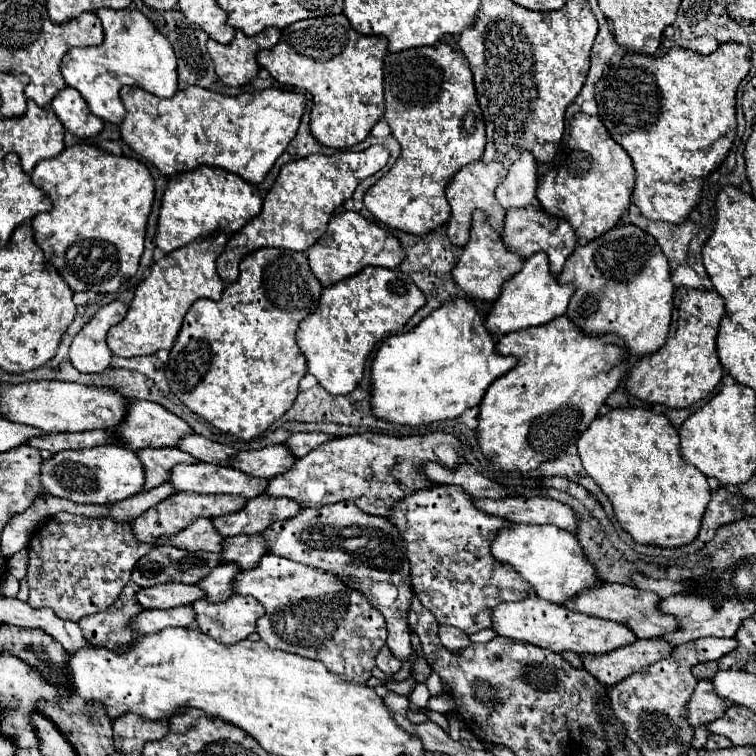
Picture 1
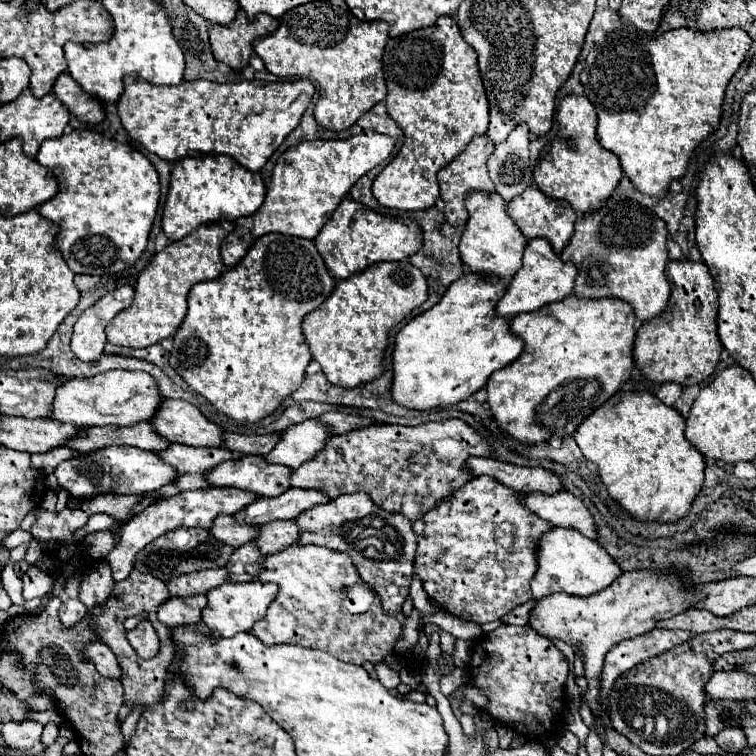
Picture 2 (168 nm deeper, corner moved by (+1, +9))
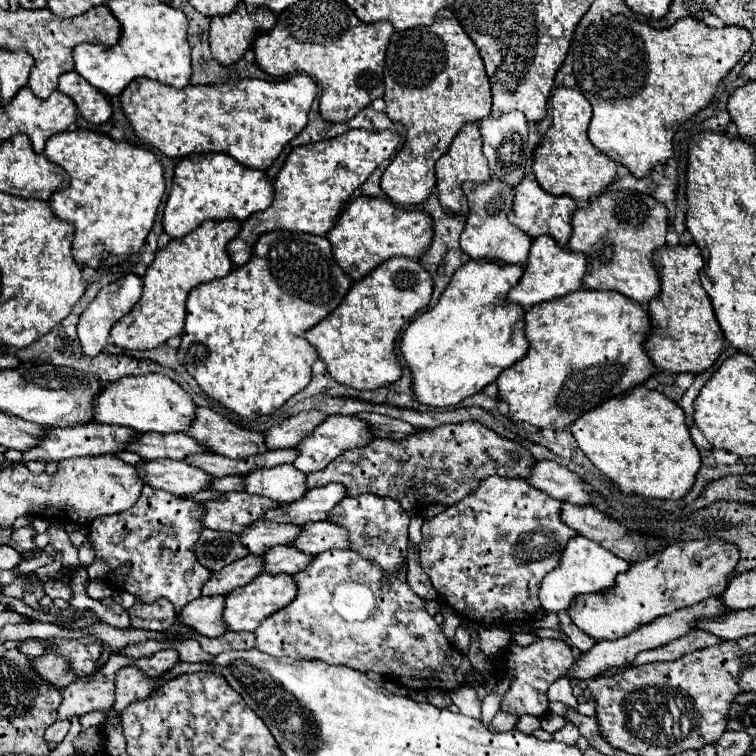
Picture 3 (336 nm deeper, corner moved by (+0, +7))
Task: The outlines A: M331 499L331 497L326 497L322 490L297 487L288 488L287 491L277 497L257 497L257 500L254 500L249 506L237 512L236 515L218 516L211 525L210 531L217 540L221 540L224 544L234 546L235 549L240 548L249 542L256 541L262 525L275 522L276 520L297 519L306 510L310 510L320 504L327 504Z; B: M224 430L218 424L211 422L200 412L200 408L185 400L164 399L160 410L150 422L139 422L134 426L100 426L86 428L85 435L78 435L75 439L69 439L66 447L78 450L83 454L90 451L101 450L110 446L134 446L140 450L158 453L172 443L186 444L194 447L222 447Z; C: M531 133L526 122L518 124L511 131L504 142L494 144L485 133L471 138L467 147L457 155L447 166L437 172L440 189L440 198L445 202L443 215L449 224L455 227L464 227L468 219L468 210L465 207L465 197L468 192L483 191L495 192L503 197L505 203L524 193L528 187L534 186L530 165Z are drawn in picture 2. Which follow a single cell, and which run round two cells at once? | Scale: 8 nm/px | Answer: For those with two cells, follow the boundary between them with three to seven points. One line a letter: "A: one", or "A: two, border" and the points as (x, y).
A: two, border (234, 515), (239, 522), (256, 524), (259, 527)
B: two, border (150, 422), (162, 437), (172, 442)
C: two, border (494, 144), (491, 153), (486, 159), (486, 168), (488, 177), (496, 190)

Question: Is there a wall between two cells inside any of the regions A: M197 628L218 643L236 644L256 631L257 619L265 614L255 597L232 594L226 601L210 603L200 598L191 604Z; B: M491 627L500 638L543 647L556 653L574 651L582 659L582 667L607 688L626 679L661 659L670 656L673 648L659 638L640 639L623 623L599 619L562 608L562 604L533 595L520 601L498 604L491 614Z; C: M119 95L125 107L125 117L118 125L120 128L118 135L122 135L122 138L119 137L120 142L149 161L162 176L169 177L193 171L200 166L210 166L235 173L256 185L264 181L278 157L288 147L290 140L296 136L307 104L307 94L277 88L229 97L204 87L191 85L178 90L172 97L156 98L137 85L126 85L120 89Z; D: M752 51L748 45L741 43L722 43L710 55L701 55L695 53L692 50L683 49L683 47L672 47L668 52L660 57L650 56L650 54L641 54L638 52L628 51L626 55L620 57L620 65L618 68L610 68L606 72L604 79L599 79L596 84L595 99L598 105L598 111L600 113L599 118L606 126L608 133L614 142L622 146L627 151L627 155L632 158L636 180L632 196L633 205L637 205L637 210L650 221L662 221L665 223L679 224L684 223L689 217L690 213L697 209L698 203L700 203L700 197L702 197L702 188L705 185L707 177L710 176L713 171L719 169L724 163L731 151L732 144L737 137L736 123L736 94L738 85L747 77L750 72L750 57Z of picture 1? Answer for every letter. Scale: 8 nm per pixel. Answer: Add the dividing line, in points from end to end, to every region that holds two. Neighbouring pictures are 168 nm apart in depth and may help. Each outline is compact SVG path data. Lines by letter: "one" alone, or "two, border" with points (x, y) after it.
A: one
B: two, border (637, 640), (600, 654), (579, 654)
C: one
D: one

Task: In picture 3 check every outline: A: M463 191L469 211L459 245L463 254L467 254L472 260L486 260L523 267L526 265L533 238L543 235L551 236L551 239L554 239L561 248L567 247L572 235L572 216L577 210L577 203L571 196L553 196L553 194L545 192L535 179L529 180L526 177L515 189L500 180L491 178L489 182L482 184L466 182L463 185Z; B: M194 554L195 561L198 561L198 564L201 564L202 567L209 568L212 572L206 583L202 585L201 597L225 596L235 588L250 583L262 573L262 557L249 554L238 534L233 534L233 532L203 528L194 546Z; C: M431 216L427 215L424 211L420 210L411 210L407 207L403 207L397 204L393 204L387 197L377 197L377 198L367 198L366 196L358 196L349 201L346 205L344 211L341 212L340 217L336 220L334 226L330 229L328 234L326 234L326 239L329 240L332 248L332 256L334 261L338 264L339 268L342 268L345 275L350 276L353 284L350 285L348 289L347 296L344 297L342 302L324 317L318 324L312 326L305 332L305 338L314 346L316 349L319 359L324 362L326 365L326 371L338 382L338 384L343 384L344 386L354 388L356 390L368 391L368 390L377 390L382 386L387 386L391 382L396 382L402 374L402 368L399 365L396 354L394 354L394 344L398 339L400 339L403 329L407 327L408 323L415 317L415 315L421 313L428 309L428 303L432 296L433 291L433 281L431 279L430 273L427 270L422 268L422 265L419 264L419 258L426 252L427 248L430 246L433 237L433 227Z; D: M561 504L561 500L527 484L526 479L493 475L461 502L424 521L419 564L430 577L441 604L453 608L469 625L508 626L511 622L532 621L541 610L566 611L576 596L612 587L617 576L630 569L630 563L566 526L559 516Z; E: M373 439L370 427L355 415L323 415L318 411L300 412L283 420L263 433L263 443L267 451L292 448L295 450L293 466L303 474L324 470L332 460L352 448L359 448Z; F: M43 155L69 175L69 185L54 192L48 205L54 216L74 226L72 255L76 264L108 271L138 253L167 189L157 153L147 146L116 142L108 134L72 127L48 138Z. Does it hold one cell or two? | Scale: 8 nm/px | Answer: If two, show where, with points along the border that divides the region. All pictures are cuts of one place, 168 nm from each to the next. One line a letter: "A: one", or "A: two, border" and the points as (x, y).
A: two, border (515, 189), (511, 208), (506, 217), (532, 238)
B: two, border (248, 553), (240, 559), (212, 572)
C: two, border (418, 260), (412, 257), (390, 257), (360, 279), (353, 281)
D: two, border (576, 535), (566, 541), (558, 563), (538, 585), (537, 598), (542, 609)
E: two, border (327, 416), (313, 427), (294, 448)
F: one

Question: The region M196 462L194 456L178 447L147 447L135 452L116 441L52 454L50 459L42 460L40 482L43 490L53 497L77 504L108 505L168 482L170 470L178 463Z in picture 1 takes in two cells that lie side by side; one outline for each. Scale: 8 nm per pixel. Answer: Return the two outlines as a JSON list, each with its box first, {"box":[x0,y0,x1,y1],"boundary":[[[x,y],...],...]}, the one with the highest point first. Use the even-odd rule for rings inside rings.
[{"box":[40,441,144,505],"boundary":[[[118,441],[82,449],[70,449],[42,460],[40,482],[43,490],[53,497],[77,504],[108,505],[123,501],[143,491],[144,467],[135,451]]]},{"box":[136,447,196,491],"boundary":[[[147,447],[136,451],[144,467],[143,490],[148,491],[168,482],[170,470],[178,463],[196,463],[194,456],[180,451],[178,447]]]}]

